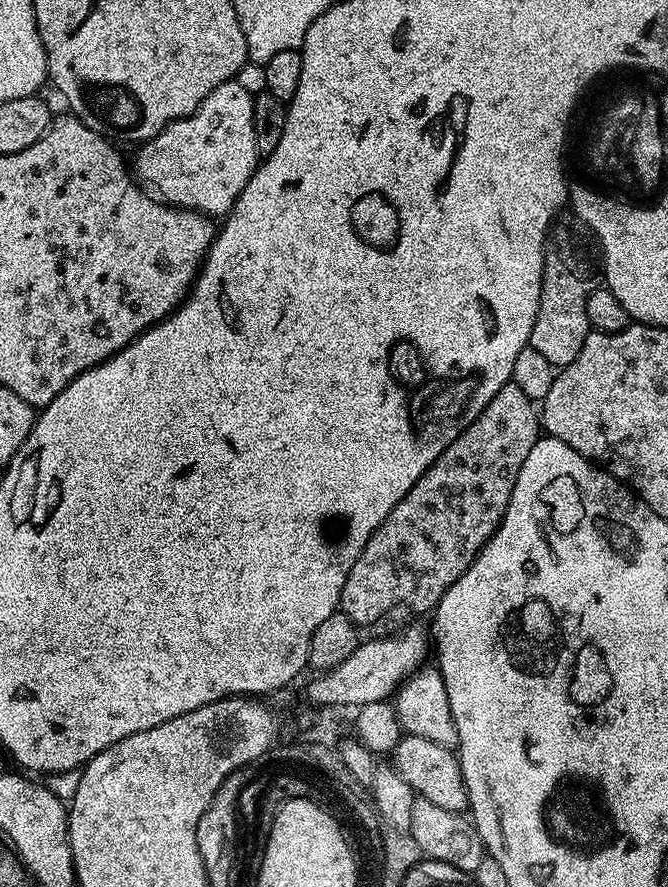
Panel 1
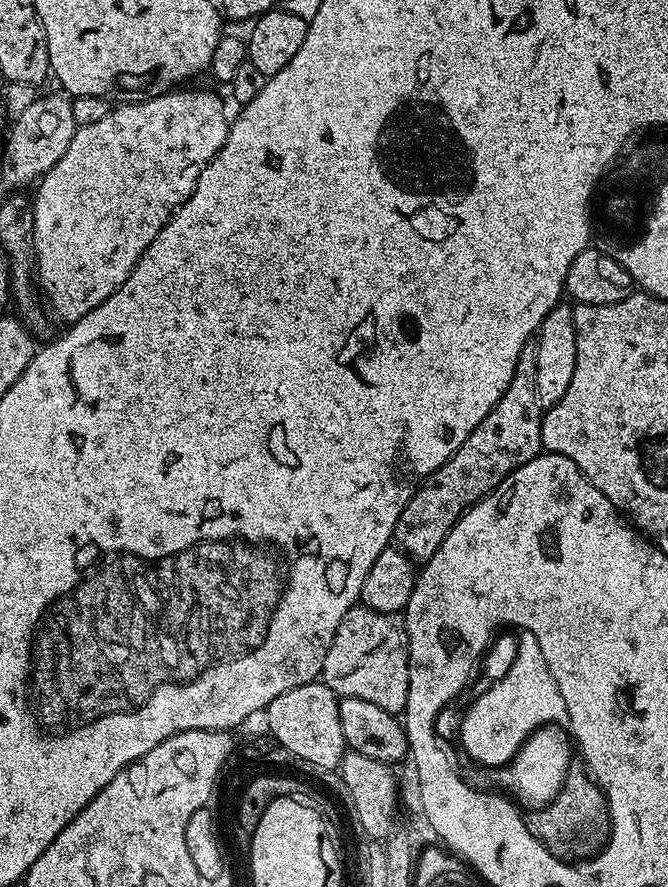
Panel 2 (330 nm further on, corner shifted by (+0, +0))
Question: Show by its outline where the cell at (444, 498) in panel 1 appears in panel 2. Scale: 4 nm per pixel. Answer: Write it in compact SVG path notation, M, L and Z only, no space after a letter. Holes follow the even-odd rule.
M529 342L518 354L518 366L514 366L514 378L506 386L506 394L498 398L494 410L478 422L478 426L458 446L458 450L434 474L425 478L420 489L406 502L406 510L396 523L395 543L414 562L428 560L442 546L446 534L462 518L472 505L489 496L518 466L540 455L540 417L542 409L536 397L538 382L538 354L536 344Z

